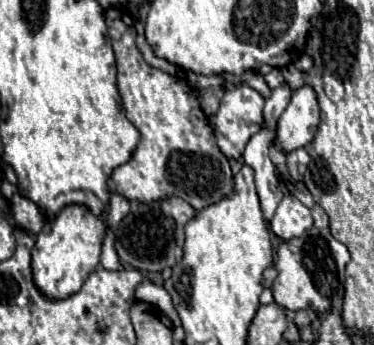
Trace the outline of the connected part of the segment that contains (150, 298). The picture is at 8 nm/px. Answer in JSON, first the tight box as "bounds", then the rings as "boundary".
{"bounds":[135,280,179,326],"boundary":[[[149,280],[141,282],[135,290],[135,298],[141,300],[141,302],[147,302],[147,304],[155,304],[163,314],[167,314],[167,318],[171,318],[171,322],[175,326],[179,326],[179,316],[177,316],[177,310],[173,308],[173,302],[171,302],[171,296],[167,294],[167,290],[163,286],[157,286]]]}

